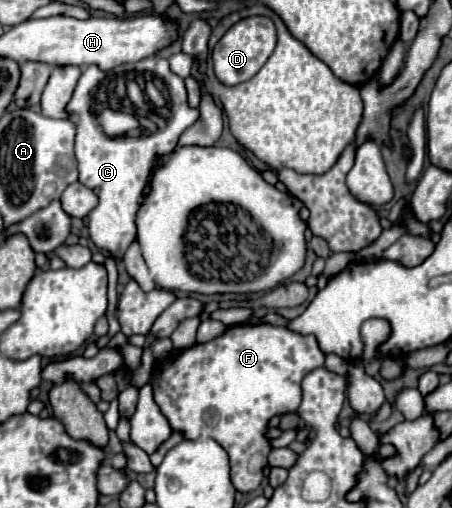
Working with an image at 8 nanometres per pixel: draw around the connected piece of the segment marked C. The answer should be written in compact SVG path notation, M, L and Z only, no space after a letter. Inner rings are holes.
M159 56L145 58L141 62L129 64L129 70L153 72L153 74L161 76L161 80L165 82L167 92L169 92L169 102L171 102L171 116L163 130L149 134L149 136L139 136L139 138L131 138L131 136L109 138L103 132L103 128L99 126L99 122L91 110L93 90L99 86L99 82L103 82L109 76L95 64L91 64L83 70L73 96L71 96L69 104L65 106L65 112L71 114L77 122L75 156L79 160L79 182L83 182L87 188L93 188L99 196L99 204L87 214L87 220L89 220L87 230L89 230L89 236L95 242L95 246L113 258L123 258L125 250L135 240L135 234L137 234L135 210L139 206L139 196L145 188L145 180L147 180L151 162L155 162L155 158L159 158L159 154L169 154L177 146L179 136L199 120L199 110L191 108L187 104L187 92L185 92L183 78L171 72L169 62L165 58L159 58Z

